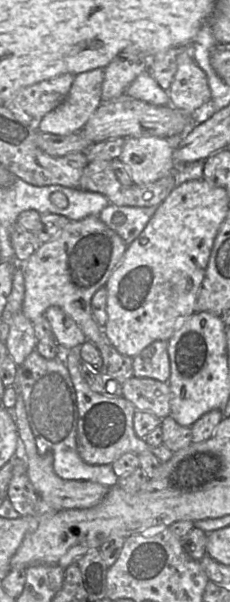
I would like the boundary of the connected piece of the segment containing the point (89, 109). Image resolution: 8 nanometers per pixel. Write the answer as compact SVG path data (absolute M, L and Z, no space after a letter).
M97 68L76 75L65 100L43 117L38 131L56 135L80 132L102 104L103 70Z

